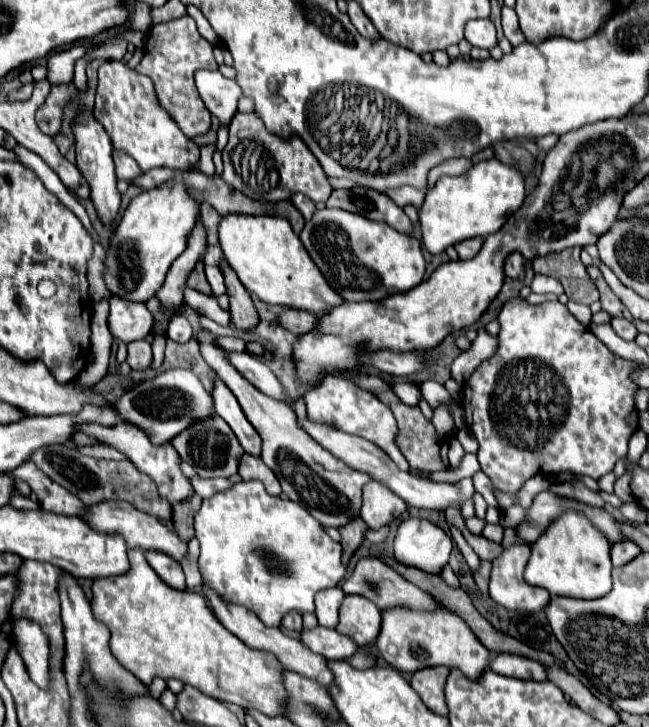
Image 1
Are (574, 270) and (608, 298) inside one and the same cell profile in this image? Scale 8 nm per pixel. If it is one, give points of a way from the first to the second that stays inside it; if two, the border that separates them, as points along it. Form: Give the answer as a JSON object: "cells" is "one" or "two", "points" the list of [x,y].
{"cells":"two","points":[[587,268],[587,273],[589,274],[589,277],[591,277],[593,283],[595,283],[595,285],[597,286],[600,295],[600,302]]}

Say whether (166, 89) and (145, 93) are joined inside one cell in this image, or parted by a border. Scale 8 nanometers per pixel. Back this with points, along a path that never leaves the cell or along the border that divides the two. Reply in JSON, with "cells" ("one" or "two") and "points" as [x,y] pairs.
{"cells":"two","points":[[134,69],[153,80],[158,102],[170,113],[170,118],[177,122],[181,131],[187,137],[193,138]]}

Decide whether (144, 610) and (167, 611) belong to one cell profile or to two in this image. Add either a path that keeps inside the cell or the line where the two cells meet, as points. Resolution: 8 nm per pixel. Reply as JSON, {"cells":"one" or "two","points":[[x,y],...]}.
{"cells":"one","points":[[156,610]]}

